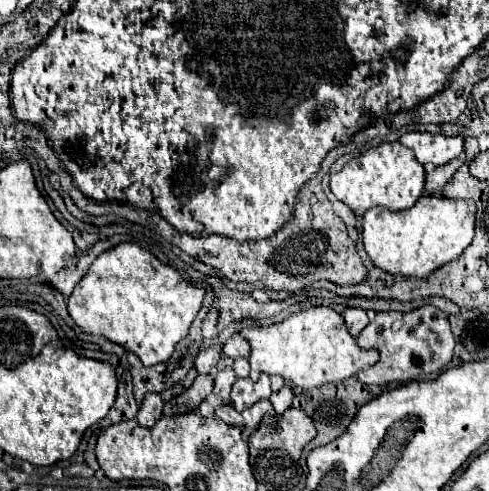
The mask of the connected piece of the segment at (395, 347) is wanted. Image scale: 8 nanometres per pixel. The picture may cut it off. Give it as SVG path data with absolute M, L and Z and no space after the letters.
M422 306L410 312L380 312L358 336L360 348L376 348L380 352L378 364L364 368L356 378L364 384L390 384L390 382L408 382L422 374L438 372L452 360L454 336L450 322L442 310L434 306Z

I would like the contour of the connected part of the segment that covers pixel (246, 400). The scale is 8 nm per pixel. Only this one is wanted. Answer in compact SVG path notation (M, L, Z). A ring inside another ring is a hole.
M238 378L232 386L232 404L238 412L246 410L248 406L252 406L256 402L254 394L252 394L252 380L250 378Z

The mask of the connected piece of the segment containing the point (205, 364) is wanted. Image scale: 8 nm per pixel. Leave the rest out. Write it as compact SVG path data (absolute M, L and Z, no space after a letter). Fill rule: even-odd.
M200 350L200 352L198 352L198 356L196 356L196 360L194 360L194 366L196 366L198 374L208 374L208 372L216 366L218 358L220 358L220 356L218 356L216 352Z

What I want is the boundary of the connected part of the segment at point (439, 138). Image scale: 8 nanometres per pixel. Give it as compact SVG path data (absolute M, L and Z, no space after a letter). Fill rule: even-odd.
M408 132L400 138L402 146L408 146L416 152L420 164L442 166L458 158L464 148L462 136L442 136L442 134L428 134L428 132Z

